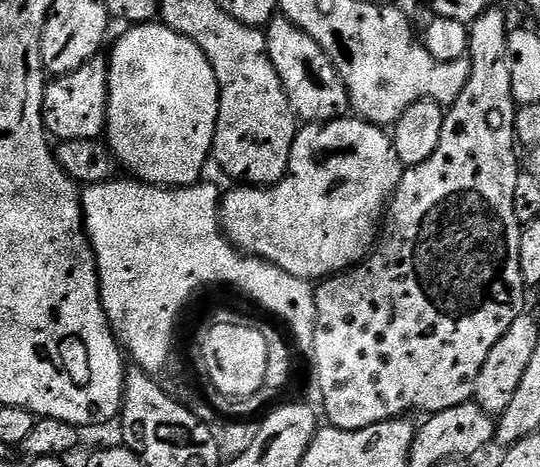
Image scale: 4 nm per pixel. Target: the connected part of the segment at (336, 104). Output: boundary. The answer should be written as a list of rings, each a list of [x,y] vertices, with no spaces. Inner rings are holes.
[[[276,17],[266,24],[265,34],[267,52],[273,61],[273,69],[277,69],[277,77],[296,116],[304,124],[330,123],[333,119],[344,118],[348,114],[351,102],[343,78],[331,64],[331,58],[321,49],[321,45],[317,45],[317,41],[309,37],[309,33],[282,17]]]

